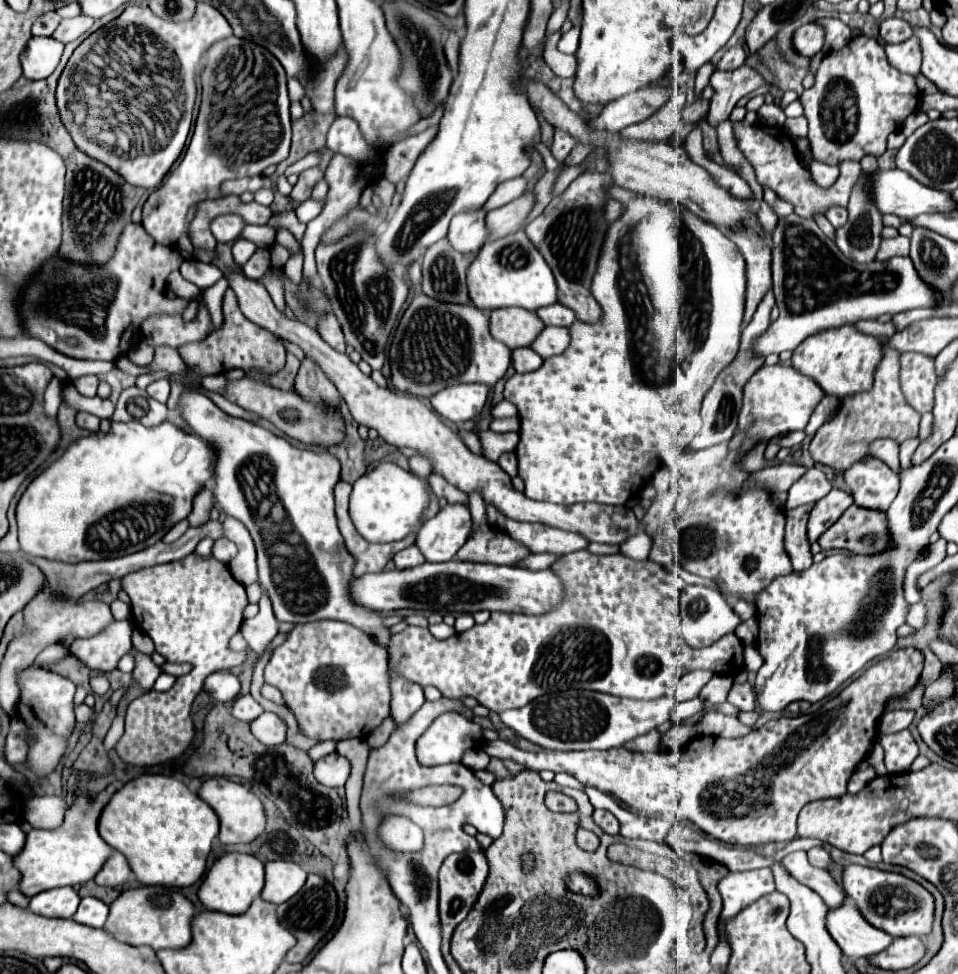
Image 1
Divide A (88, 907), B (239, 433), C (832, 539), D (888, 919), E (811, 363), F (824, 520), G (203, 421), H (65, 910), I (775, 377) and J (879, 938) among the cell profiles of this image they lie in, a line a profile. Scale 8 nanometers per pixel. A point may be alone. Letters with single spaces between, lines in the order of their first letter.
A
B G
C
D
E
F
H
I
J

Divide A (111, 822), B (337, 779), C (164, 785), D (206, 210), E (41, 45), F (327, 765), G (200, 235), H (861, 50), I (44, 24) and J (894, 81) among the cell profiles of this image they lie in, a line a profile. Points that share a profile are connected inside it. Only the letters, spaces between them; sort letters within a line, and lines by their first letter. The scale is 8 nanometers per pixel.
A C
B F
D G
E
H J
I

